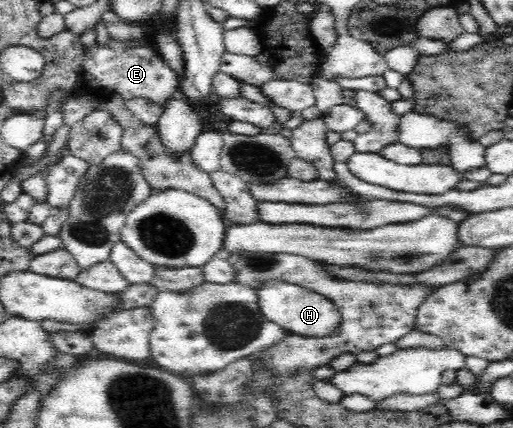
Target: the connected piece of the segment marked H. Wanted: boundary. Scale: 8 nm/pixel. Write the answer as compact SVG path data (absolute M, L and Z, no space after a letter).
M272 283L258 289L260 309L272 323L277 323L293 335L300 338L330 340L343 332L344 316L342 310L326 296L308 289L287 283Z

